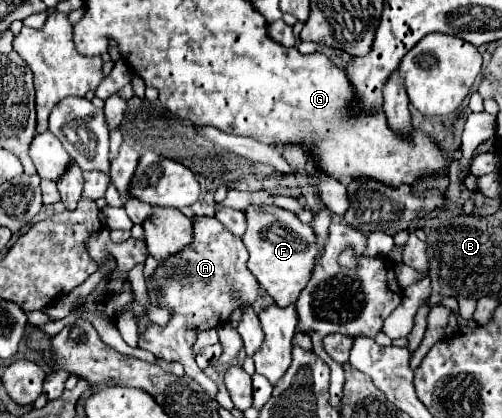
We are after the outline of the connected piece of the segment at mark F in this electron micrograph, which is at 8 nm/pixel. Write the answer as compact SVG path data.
M249 205L243 213L247 217L247 231L241 239L249 253L247 269L273 297L275 305L293 305L299 293L305 289L307 281L311 279L311 269L317 255L313 229L301 223L295 213L285 211L277 205Z

